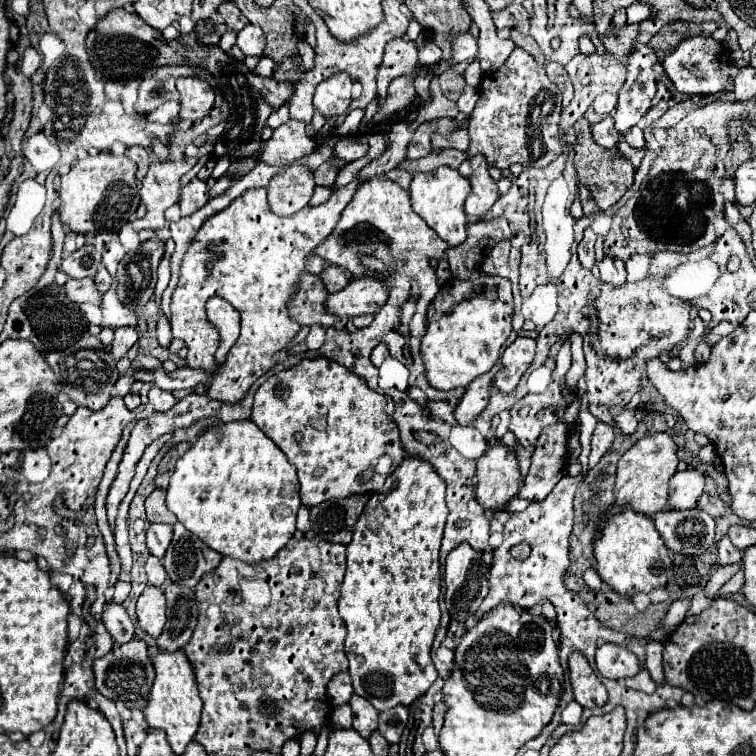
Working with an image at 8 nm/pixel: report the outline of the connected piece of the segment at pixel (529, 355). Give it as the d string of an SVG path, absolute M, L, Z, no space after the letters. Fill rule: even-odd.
M516 337L514 343L510 343L502 355L502 367L494 377L494 385L500 391L514 391L520 377L526 373L534 359L536 341L530 337Z

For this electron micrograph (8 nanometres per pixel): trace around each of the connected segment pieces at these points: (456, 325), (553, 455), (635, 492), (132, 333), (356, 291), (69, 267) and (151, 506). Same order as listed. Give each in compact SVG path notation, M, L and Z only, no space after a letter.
M478 273L466 281L448 281L432 301L428 309L428 327L422 337L422 361L426 365L426 377L434 389L450 391L458 387L468 387L476 377L488 373L500 359L500 349L512 331L512 289L510 281L502 277Z
M562 421L544 429L544 433L536 441L530 473L526 475L518 497L528 501L542 501L550 493L550 489L568 473L566 445L570 435L572 429Z
M654 433L640 439L634 447L630 447L622 459L618 461L614 495L616 503L630 505L636 513L654 515L658 511L668 509L668 481L676 473L678 457L676 443L668 433Z
M120 327L114 333L114 341L112 341L112 355L116 359L120 359L122 355L128 353L128 349L138 341L138 331L136 327Z
M358 277L352 279L346 289L328 297L326 309L342 319L358 315L372 315L388 301L388 285L382 277Z
M86 243L82 249L64 257L60 269L72 279L84 279L84 277L94 277L100 265L102 265L102 253L96 251L94 245Z
M154 489L146 497L146 515L148 515L150 523L168 523L168 525L176 523L176 517L164 505L164 491L162 489Z

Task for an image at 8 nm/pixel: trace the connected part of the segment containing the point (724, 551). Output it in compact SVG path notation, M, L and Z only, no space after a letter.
M724 535L724 537L718 541L718 545L716 545L716 557L718 557L718 563L720 563L720 565L738 563L738 561L742 561L742 555L744 555L744 553L732 545L732 541L728 539L728 535Z

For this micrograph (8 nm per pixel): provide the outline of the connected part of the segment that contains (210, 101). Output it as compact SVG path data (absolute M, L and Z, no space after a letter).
M180 77L176 81L180 91L180 117L188 121L198 121L206 117L214 105L214 89L208 81L198 77Z

